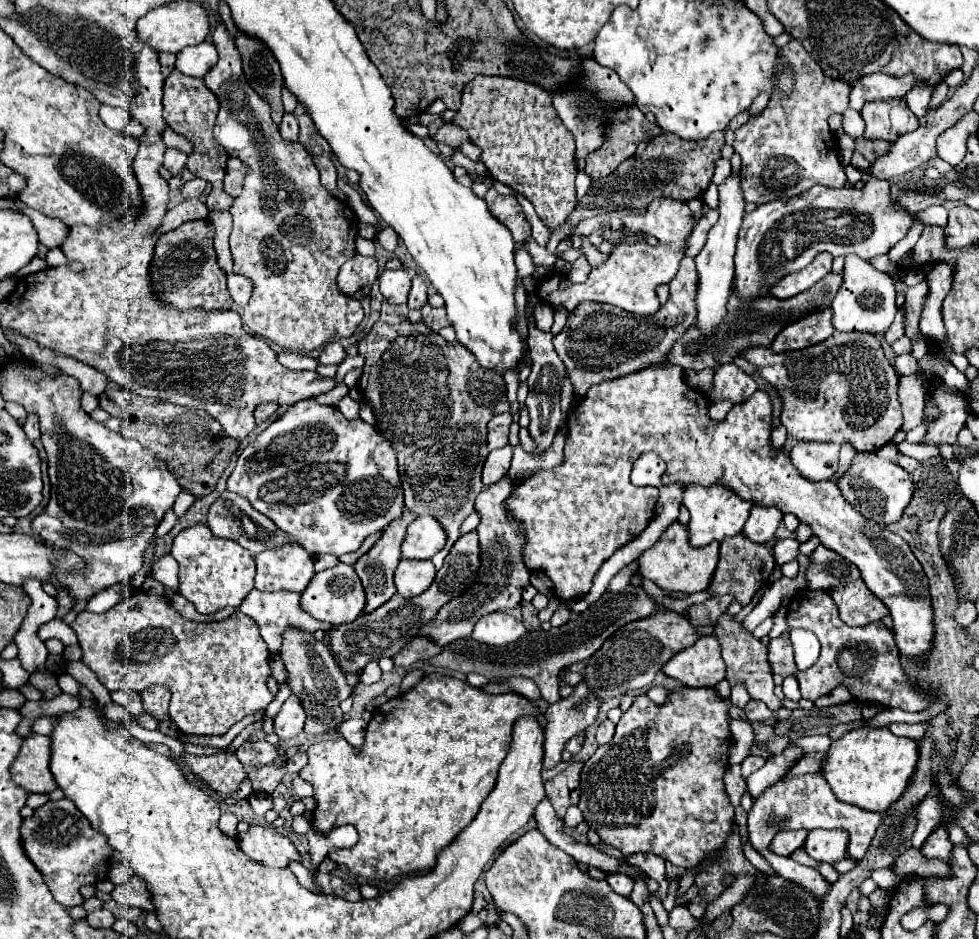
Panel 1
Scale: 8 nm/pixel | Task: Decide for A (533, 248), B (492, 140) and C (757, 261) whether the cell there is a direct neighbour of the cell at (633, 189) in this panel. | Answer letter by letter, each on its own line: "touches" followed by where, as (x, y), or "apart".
A: touches (550, 252)
B: touches (567, 217)
C: apart

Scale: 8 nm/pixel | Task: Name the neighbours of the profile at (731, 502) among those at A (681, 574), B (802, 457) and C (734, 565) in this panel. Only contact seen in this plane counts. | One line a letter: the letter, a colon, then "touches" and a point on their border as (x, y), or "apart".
A: touches (697, 546)
B: apart
C: touches (731, 535)

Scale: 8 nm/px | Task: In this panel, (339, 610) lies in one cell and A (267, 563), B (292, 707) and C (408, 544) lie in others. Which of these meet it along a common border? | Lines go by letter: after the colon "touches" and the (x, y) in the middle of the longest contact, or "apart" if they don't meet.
A: touches (308, 582)
B: apart
C: apart

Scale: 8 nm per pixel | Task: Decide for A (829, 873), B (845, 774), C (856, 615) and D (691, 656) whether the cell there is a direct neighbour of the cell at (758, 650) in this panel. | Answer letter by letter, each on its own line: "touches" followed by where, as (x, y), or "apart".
A: apart
B: apart
C: apart
D: touches (721, 654)

